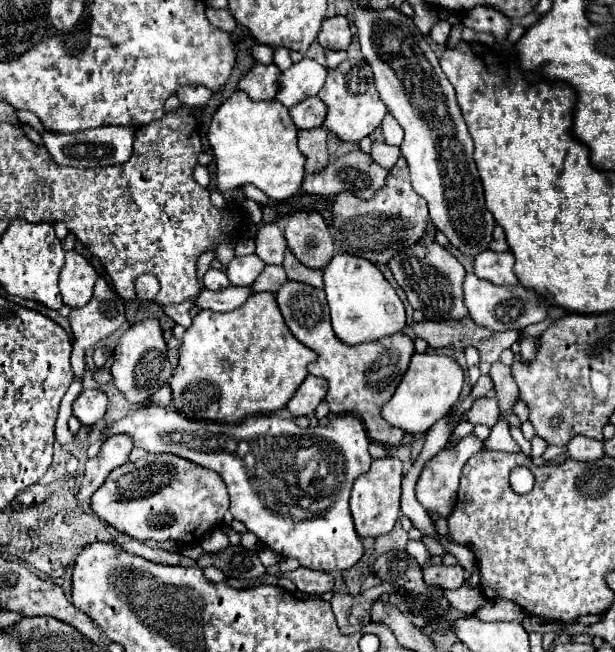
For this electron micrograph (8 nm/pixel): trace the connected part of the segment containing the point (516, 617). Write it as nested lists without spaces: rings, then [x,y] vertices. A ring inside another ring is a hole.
[[[492,599],[474,613],[482,621],[524,621],[524,609],[506,599]]]

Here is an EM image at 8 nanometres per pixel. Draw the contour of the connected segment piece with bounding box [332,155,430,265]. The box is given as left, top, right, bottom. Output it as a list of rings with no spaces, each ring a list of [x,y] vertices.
[[[402,155],[398,157],[396,165],[390,169],[386,185],[380,191],[376,191],[372,199],[364,201],[364,199],[352,197],[346,191],[338,193],[334,197],[332,217],[334,217],[334,229],[336,229],[334,239],[342,247],[342,251],[368,259],[376,265],[388,263],[400,251],[420,243],[430,221],[426,199],[414,193],[410,185],[410,171]]]

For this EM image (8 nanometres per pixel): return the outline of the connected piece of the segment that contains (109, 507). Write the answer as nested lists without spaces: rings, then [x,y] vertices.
[[[148,455],[148,459],[140,459],[140,463],[126,463],[112,471],[104,485],[92,495],[90,507],[116,531],[138,541],[200,541],[208,531],[224,523],[224,513],[228,511],[228,491],[220,475],[188,463],[188,459],[180,459],[176,455]]]

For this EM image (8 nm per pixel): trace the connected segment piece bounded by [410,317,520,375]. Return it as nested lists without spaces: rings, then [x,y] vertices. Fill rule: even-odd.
[[[464,317],[462,321],[414,321],[414,323],[410,323],[410,327],[412,327],[412,331],[414,331],[414,335],[416,337],[420,337],[420,339],[424,339],[430,347],[456,347],[456,349],[464,349],[464,347],[468,347],[468,345],[474,345],[478,351],[480,351],[480,355],[484,357],[484,359],[480,359],[480,373],[482,375],[488,375],[488,371],[490,371],[492,363],[494,361],[498,361],[498,357],[500,357],[500,353],[504,351],[504,349],[508,349],[512,343],[516,343],[518,341],[518,337],[520,337],[520,333],[518,331],[504,331],[504,333],[498,333],[498,331],[492,331],[492,329],[486,329],[486,327],[482,327],[482,325],[478,325],[478,323],[474,323],[474,319],[470,319],[470,317]]]

